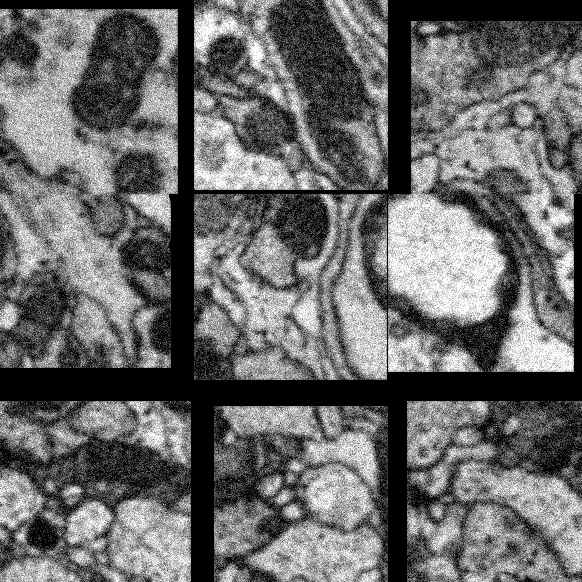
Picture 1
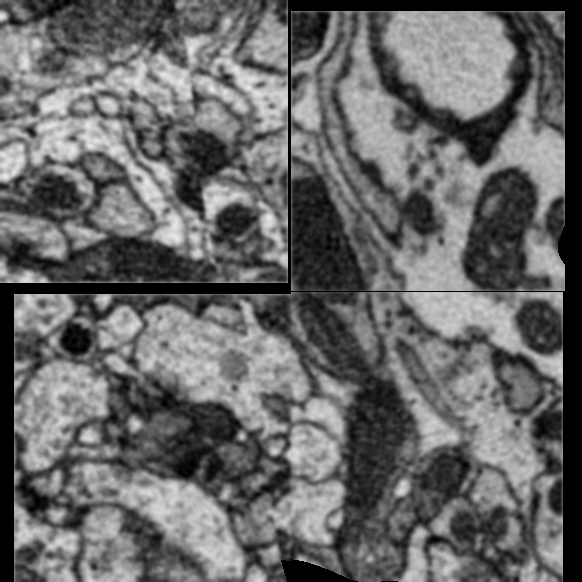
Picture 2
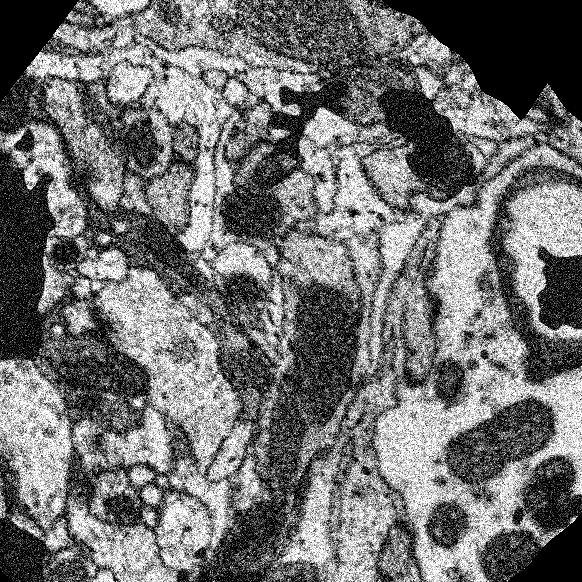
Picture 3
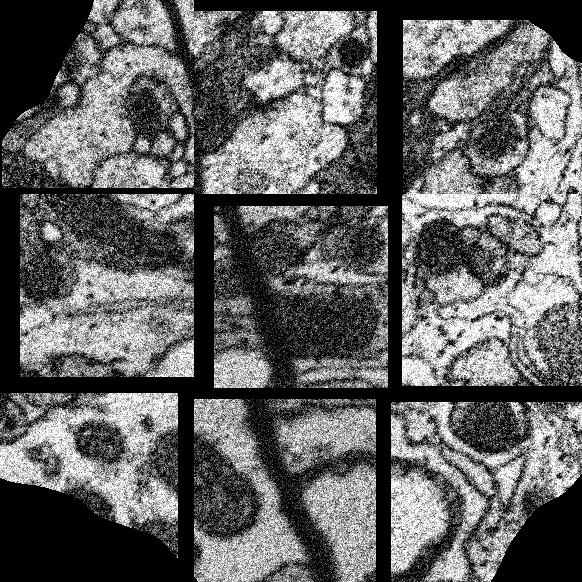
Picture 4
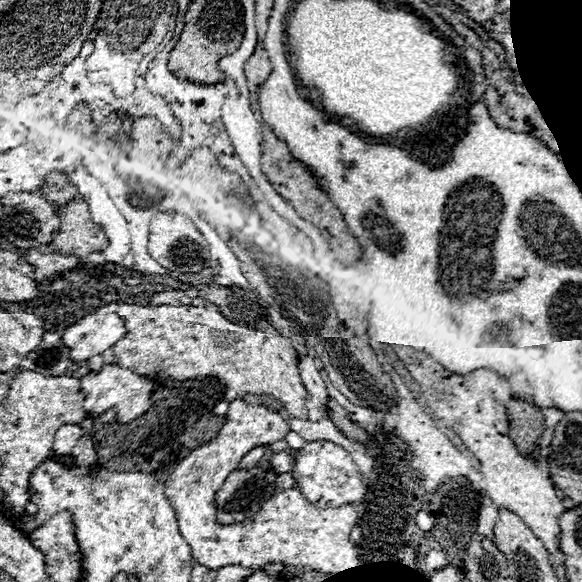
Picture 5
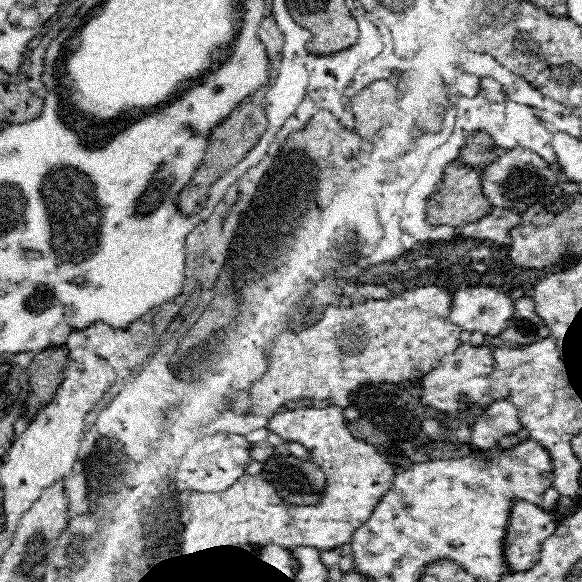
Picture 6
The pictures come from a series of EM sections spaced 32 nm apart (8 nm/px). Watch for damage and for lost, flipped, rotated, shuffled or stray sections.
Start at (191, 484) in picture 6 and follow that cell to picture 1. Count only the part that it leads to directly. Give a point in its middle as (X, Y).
(332, 495)

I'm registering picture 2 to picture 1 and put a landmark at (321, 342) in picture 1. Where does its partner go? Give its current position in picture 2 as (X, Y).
(320, 138)

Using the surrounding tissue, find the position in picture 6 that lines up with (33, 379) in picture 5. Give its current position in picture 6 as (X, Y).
(536, 349)

